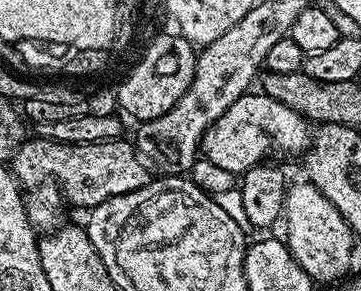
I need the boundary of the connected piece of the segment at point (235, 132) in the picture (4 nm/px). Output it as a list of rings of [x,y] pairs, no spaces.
[[[246,92],[229,106],[209,130],[200,144],[202,155],[223,172],[240,175],[264,161],[268,150],[302,155],[310,146],[311,126],[303,116],[269,98],[262,92]]]

